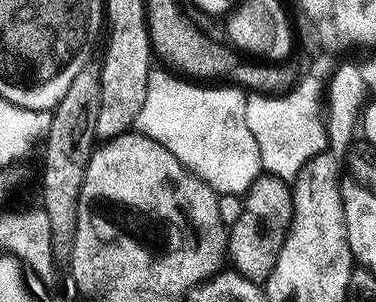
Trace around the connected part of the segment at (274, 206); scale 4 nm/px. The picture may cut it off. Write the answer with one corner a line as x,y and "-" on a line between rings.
262,173
243,195
243,212
227,230
227,258
232,269
247,280
264,284
279,260
289,225
293,222
293,192
288,181

